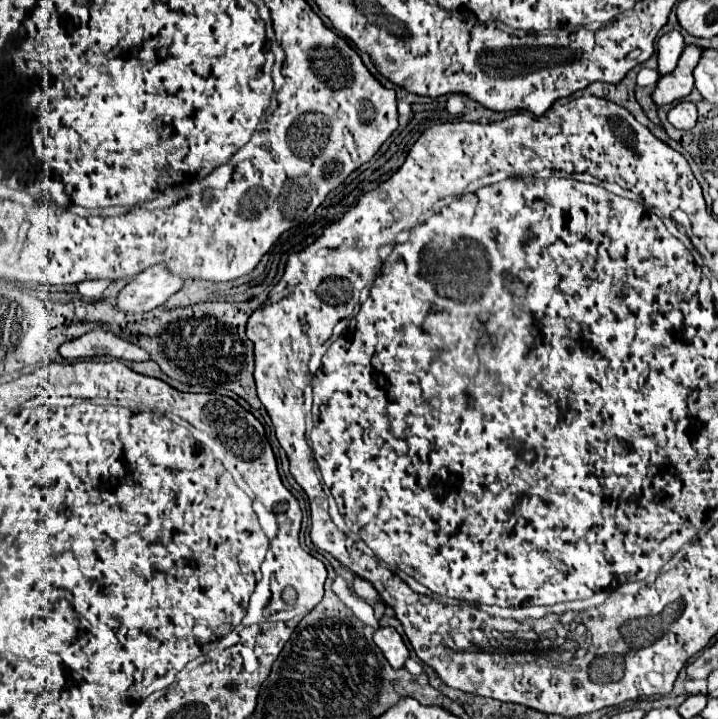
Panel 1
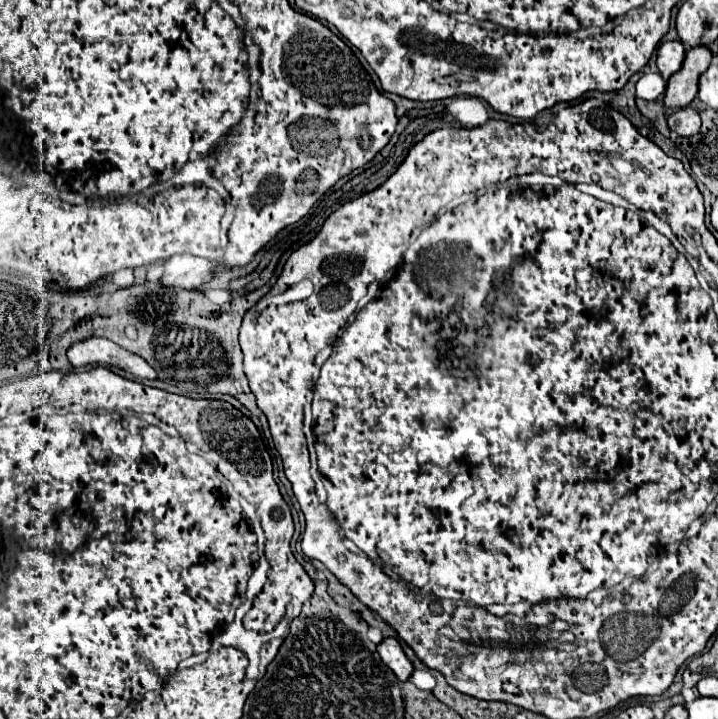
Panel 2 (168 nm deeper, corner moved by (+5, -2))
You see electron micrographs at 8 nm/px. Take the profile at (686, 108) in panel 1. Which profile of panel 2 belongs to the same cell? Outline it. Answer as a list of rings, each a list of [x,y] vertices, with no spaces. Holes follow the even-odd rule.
[[[684,107],[684,109],[672,111],[668,115],[668,127],[672,133],[676,133],[680,137],[692,137],[700,131],[700,117],[694,109]]]

